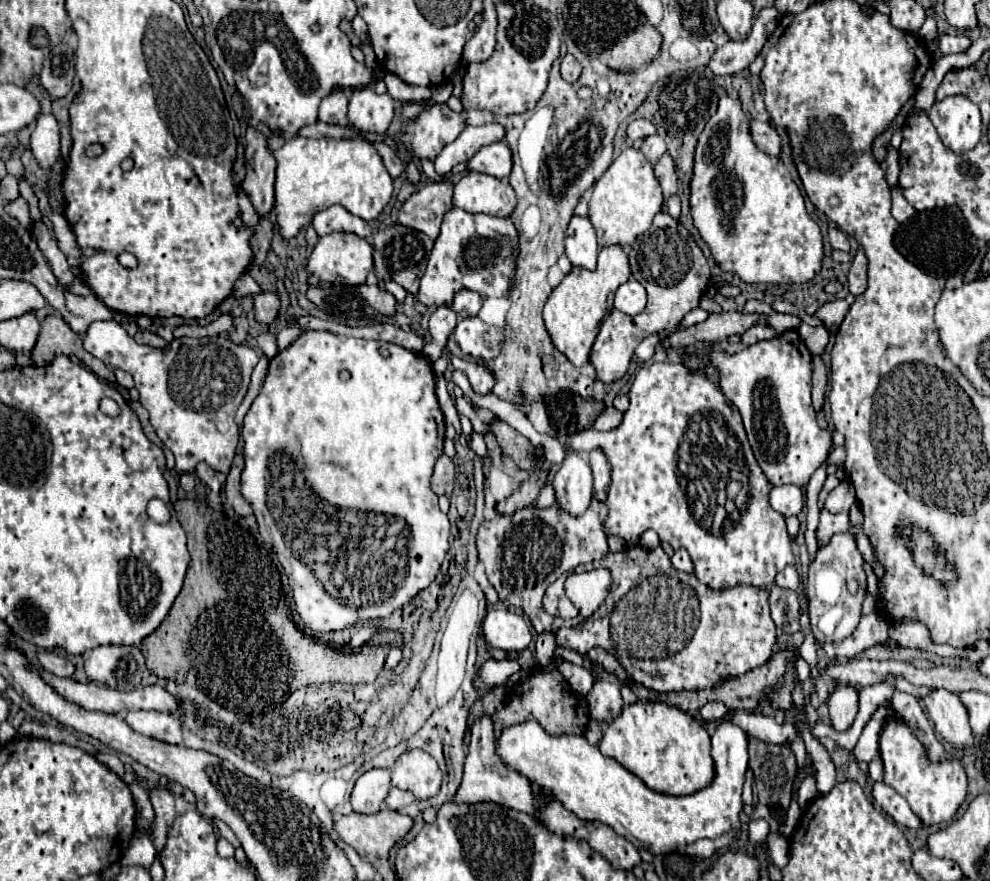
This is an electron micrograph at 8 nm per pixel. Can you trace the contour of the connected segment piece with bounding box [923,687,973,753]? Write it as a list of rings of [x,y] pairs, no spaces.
[[[937,687],[923,697],[923,703],[929,711],[929,719],[935,723],[935,731],[949,745],[953,745],[959,753],[973,745],[973,733],[967,723],[967,709],[955,693]]]

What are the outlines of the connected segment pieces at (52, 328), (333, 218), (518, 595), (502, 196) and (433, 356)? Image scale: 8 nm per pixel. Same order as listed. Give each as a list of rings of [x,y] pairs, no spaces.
[[[47,315],[45,321],[41,323],[41,333],[35,343],[35,349],[31,351],[31,359],[35,365],[45,365],[47,361],[53,359],[53,355],[63,353],[63,355],[73,355],[79,361],[83,361],[97,377],[113,383],[115,377],[113,373],[99,361],[97,357],[91,357],[81,345],[81,337],[69,329],[69,325],[63,321],[61,315]]]
[[[331,205],[323,211],[319,211],[313,217],[311,225],[319,237],[333,233],[333,231],[347,231],[347,233],[355,233],[359,237],[371,235],[371,227],[361,217],[355,217],[353,213],[349,213],[343,205]]]
[[[593,497],[587,513],[579,517],[571,517],[571,513],[559,509],[559,505],[551,505],[547,509],[531,505],[515,511],[511,517],[497,515],[491,521],[483,521],[477,533],[479,561],[485,565],[487,579],[495,587],[499,601],[507,601],[509,607],[523,609],[537,633],[565,627],[567,621],[553,617],[543,609],[543,593],[553,581],[559,579],[561,573],[593,559],[601,559],[609,553],[605,531],[607,513],[607,503]]]
[[[469,171],[455,185],[453,205],[469,213],[509,217],[517,207],[517,195],[507,179]]]
[[[451,303],[447,305],[439,305],[431,319],[429,319],[429,333],[431,333],[431,341],[423,347],[423,355],[429,361],[437,361],[441,357],[441,351],[445,349],[445,343],[451,335],[451,331],[457,325],[457,315],[451,309]]]

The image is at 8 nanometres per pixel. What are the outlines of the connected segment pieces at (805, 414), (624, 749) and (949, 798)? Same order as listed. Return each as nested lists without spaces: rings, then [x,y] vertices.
[[[787,331],[781,337],[759,341],[753,347],[745,347],[743,351],[735,353],[733,357],[719,357],[719,349],[715,343],[703,343],[705,353],[685,353],[681,363],[691,369],[691,373],[707,373],[707,367],[715,367],[719,375],[719,389],[733,403],[743,419],[751,449],[759,467],[763,469],[765,477],[771,485],[799,485],[805,487],[811,475],[827,461],[831,451],[831,435],[823,431],[815,421],[815,409],[811,405],[811,353],[805,347],[803,339],[797,331]]]
[[[637,701],[625,705],[603,733],[599,751],[619,761],[649,789],[665,795],[691,795],[713,779],[711,743],[705,727],[687,711],[661,701]]]
[[[891,715],[881,731],[879,753],[885,767],[883,783],[891,785],[925,825],[947,823],[955,817],[967,797],[967,773],[957,757],[949,757],[947,761],[931,761],[927,757],[927,747],[897,715]]]

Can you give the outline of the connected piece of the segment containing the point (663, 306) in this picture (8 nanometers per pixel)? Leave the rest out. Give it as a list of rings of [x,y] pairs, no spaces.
[[[657,215],[653,225],[629,245],[629,263],[633,277],[647,291],[647,307],[639,315],[609,313],[591,349],[591,363],[597,369],[597,379],[613,383],[627,373],[637,345],[651,333],[663,331],[683,321],[683,317],[699,307],[699,301],[709,285],[709,265],[697,243],[683,243],[679,223],[671,215]]]

